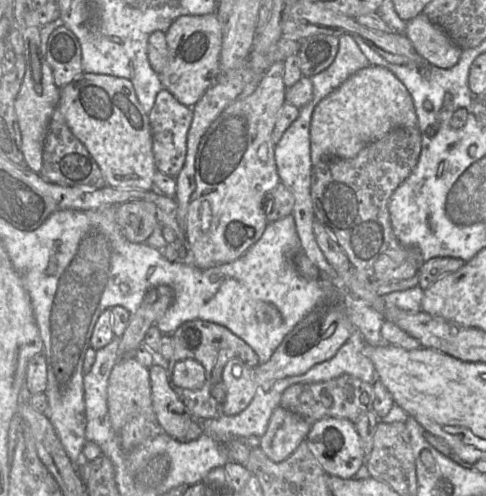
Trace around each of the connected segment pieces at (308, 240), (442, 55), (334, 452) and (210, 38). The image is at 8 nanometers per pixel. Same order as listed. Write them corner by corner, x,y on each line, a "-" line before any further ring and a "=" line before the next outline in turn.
327,95
316,96
309,103
300,108
297,119
283,133
281,139
276,143
274,156
280,184
288,187
294,194
295,204
291,215
294,217
297,234
300,238
302,250
308,259
321,271
321,278
328,278
335,286
336,273
327,262
319,248
314,234
314,214
311,198
311,174
314,168
310,155
310,124
316,105
=
425,14
405,21
403,34
429,65
439,68
453,67
463,52
448,34
=
340,418
317,420
310,424
310,429
304,442
323,470
330,476
351,479
355,477
356,473
364,465
365,453
354,422
=
218,13
185,15
177,18
165,32
167,62
159,74
161,84
181,104
192,108
220,75
222,29

